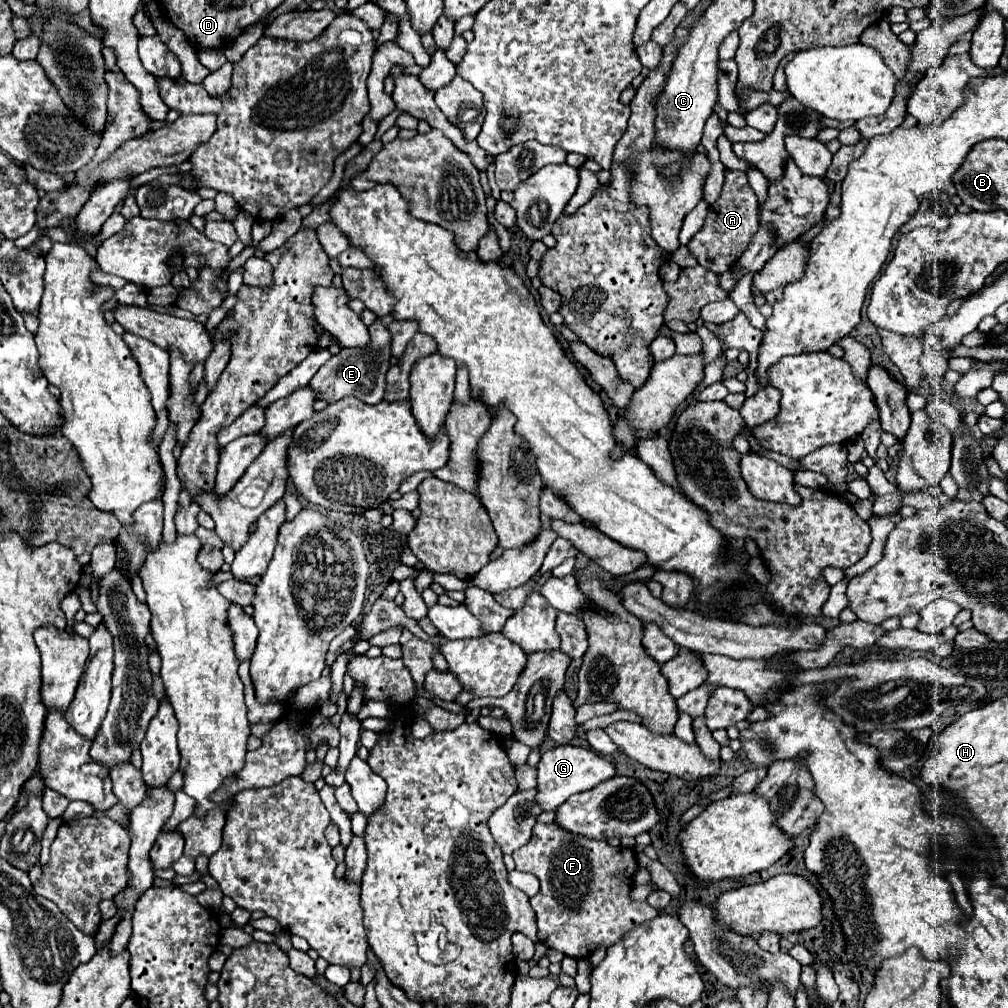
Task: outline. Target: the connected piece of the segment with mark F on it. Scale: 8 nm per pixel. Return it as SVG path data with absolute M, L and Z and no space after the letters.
M538 823L534 827L530 843L526 843L522 849L512 853L512 859L518 871L534 873L540 879L540 893L530 899L530 905L538 917L540 943L568 957L582 959L582 957L588 957L600 945L610 947L620 937L624 937L630 929L658 915L658 911L650 907L646 901L636 901L630 897L630 891L634 885L632 879L638 869L634 849L628 849L622 845L612 847L606 841L594 841L588 837L576 837L576 833L564 833L564 829L560 829L556 823L548 823L548 825Z

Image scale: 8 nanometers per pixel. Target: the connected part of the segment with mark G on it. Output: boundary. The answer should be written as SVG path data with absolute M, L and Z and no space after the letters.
M576 745L552 747L542 753L542 759L538 763L538 795L536 795L538 805L544 811L554 811L570 795L588 791L614 775L616 775L616 765L596 751L590 751L586 747L576 747Z

